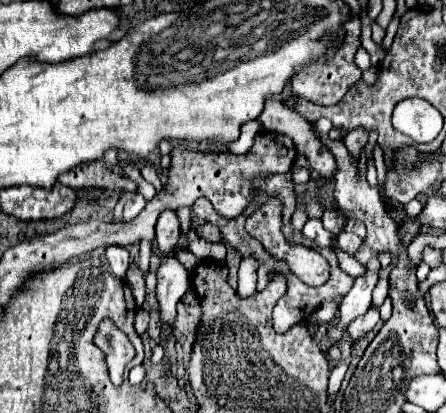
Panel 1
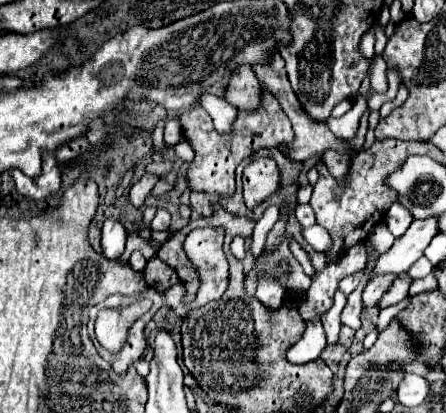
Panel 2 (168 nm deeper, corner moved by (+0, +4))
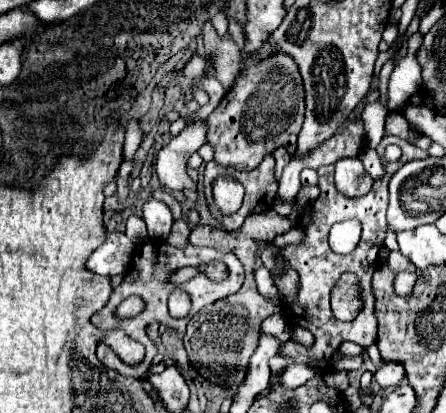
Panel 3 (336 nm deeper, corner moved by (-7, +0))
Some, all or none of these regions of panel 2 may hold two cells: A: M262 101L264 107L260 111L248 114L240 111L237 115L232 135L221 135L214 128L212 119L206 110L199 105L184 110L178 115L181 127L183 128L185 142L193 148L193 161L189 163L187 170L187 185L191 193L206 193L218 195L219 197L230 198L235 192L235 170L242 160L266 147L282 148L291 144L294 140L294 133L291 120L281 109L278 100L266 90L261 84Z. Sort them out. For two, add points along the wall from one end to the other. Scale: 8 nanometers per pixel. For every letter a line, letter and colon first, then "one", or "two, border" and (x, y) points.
A: one

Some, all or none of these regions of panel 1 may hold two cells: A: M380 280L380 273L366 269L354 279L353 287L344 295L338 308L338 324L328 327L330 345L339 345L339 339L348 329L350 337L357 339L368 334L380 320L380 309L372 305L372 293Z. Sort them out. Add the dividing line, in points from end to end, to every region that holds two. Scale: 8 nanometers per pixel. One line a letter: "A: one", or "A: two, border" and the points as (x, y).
A: two, border (372, 305), (363, 314), (358, 315), (348, 325), (348, 328)

